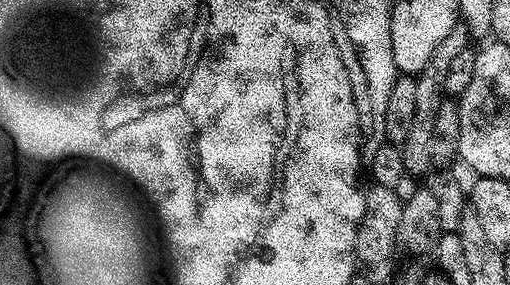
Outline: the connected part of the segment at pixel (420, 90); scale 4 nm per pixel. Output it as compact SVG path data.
M459 22L451 26L451 34L435 46L431 53L431 59L427 61L427 66L423 66L421 72L415 76L415 119L411 122L411 130L407 133L405 143L400 145L403 154L403 166L410 177L421 176L428 168L434 167L433 155L431 154L431 138L435 130L435 114L439 114L441 101L446 99L447 93L447 69L450 68L451 62L455 59L455 54L462 52L464 48L470 47L471 33L464 22Z

